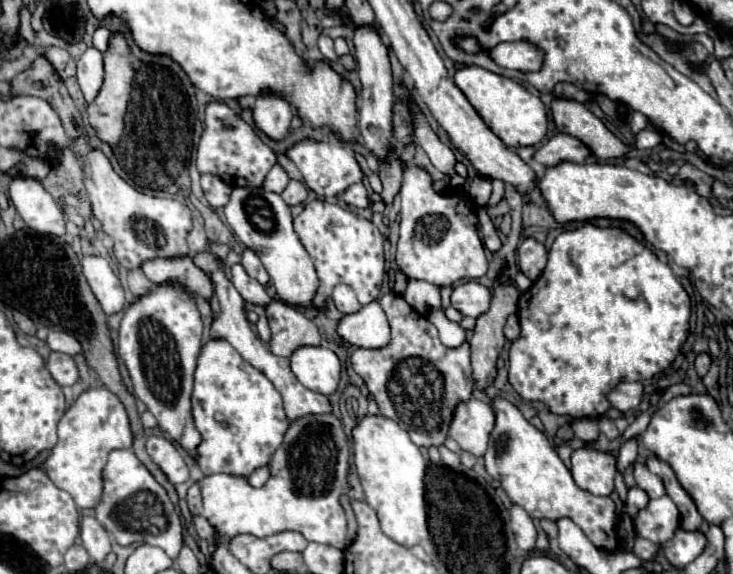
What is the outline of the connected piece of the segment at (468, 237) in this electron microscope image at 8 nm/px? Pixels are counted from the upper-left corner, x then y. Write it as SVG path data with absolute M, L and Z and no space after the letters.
M405 168L401 182L401 236L397 244L397 264L413 280L453 286L457 280L475 280L487 274L487 256L477 234L477 214L471 200L463 196L443 196L433 190L431 176L421 168Z

